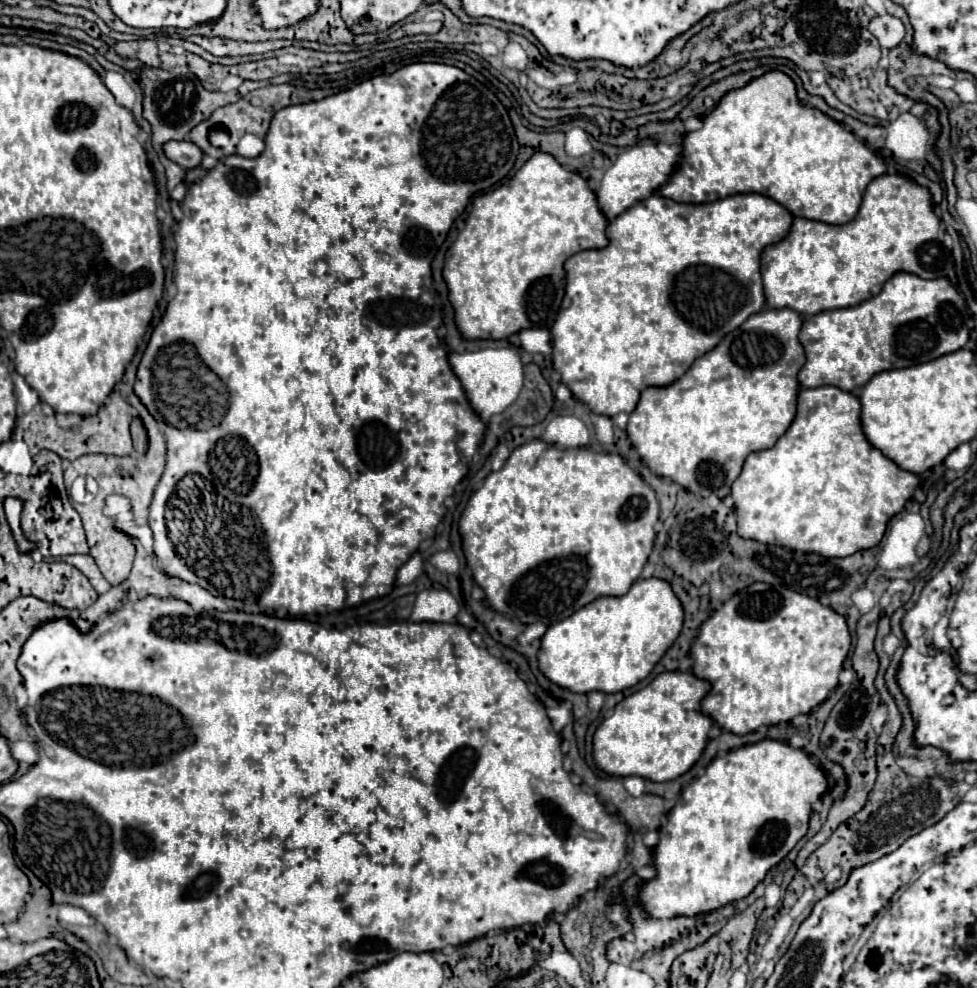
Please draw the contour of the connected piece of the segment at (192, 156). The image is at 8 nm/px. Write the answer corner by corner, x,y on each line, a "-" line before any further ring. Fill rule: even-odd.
167,141
163,145
163,153
167,159
175,161
183,169
197,167
201,163
201,157
203,157
203,151
191,141

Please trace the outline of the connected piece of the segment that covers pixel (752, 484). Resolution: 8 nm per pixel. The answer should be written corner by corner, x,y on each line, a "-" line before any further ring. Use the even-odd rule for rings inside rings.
839,387
799,389
797,413
787,433
775,447
751,453
731,487
737,533
743,539
757,539
759,543
817,553
821,557
847,557
855,551
871,549
883,539
889,519
901,513
905,501
919,485
919,477
899,469
865,439
859,415
861,403
853,393
841,391

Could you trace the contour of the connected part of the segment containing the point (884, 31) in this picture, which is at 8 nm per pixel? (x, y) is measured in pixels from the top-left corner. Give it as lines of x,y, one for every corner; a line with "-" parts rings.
875,15
869,21
869,31
877,37
881,47
887,47
887,49
897,47
897,43
901,43
905,35
903,23
893,15

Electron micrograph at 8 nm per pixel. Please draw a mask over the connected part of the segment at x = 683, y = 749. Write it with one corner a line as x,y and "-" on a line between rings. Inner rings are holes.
669,671
657,675
647,687
617,703
611,717
605,717
593,733
593,761
613,777
637,775
649,781
671,781
699,759
713,725
699,709
711,685
693,673

